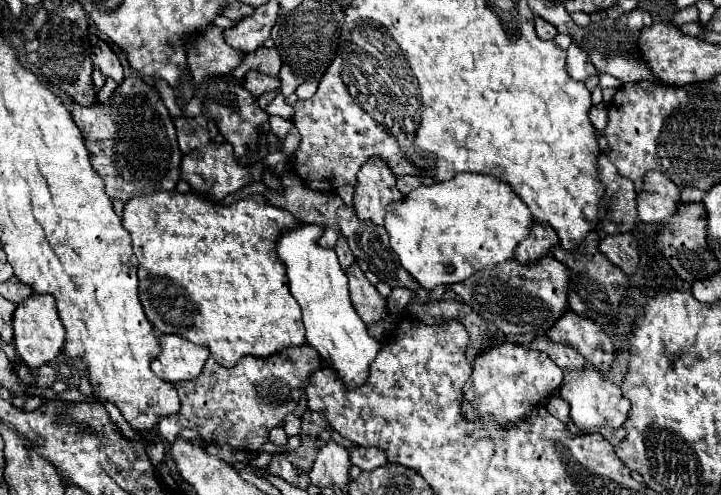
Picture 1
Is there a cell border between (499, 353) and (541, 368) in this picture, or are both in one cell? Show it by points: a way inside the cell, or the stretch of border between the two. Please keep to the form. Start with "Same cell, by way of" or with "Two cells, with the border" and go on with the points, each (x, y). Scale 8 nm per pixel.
Same cell, by way of (523, 367)

